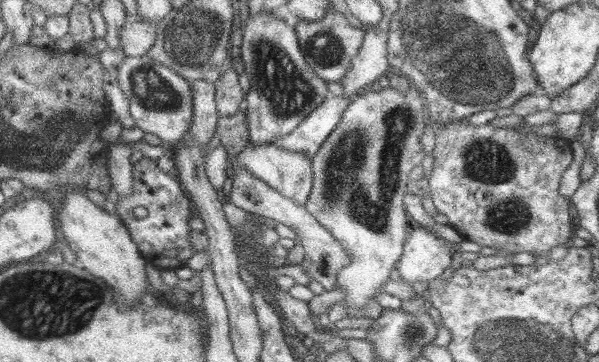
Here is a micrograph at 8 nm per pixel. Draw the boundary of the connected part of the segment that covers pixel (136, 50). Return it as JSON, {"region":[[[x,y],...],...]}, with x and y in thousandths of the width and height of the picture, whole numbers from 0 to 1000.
{"region":[[[225,52],[215,55],[202,75],[200,102],[200,130],[212,157],[240,155],[259,122],[260,69]]]}

